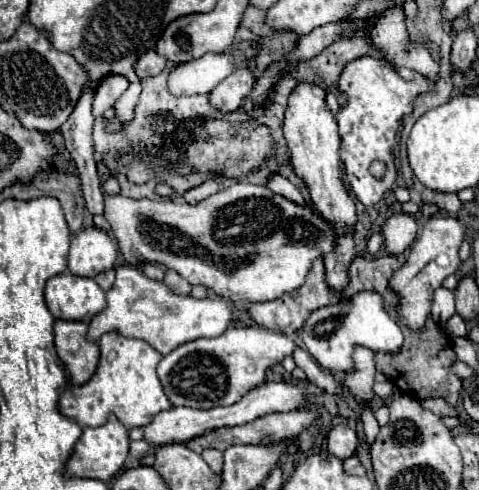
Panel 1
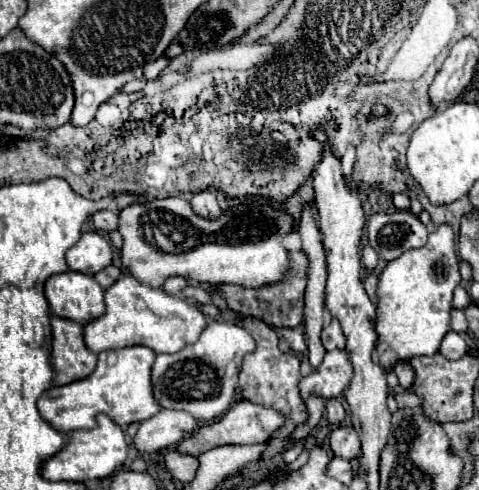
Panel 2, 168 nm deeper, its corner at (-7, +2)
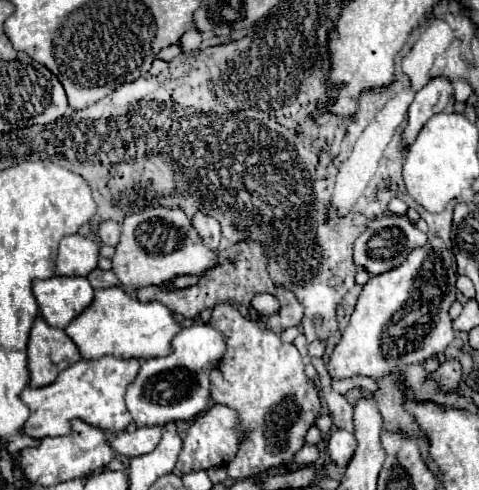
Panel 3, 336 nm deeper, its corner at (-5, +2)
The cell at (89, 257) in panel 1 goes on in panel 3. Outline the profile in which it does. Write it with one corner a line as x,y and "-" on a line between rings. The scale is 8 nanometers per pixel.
68,235
60,241
56,273
58,275
88,275
98,267
98,243
90,237

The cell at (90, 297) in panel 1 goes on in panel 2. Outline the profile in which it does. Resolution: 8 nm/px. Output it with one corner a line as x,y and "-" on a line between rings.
76,271
48,277
44,295
54,315
76,321
80,325
98,319
106,309
104,291
96,279

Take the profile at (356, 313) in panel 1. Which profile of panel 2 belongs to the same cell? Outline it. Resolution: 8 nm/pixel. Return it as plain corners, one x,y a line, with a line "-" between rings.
332,319
330,325
326,325
322,329
322,345
326,351
334,351
334,349
344,349
346,341
344,341
344,333
340,329
340,323
336,319

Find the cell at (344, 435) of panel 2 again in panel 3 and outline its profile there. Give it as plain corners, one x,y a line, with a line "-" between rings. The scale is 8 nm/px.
336,429
330,439
328,439
328,455
330,459
340,465
340,467
346,467
350,457
354,455
354,449
356,449
356,439
352,433
348,431
342,431
342,429

